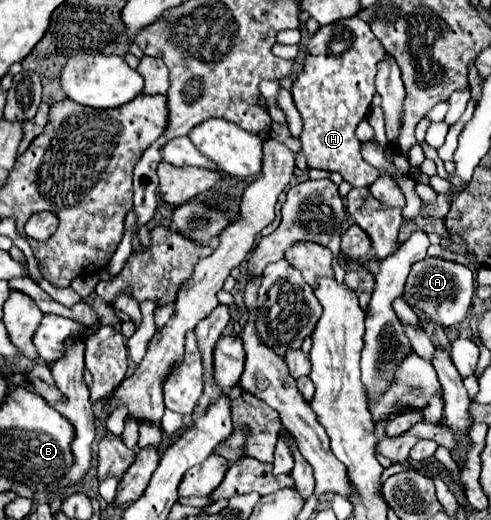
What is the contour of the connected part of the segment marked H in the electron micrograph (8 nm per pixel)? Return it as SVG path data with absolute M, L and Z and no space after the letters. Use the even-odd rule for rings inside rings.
M357 16L321 26L309 38L309 42L305 46L303 70L293 80L293 90L291 90L295 108L299 110L299 114L303 118L303 130L301 130L299 138L301 138L301 144L303 144L303 154L305 154L305 160L307 160L307 168L339 172L343 176L343 180L349 182L353 188L371 186L377 180L379 172L361 158L361 152L359 152L361 142L355 136L355 128L367 116L367 110L371 106L371 98L375 94L377 64L383 58L389 58L387 50L383 48L383 44L379 44L379 40L371 32L371 28ZM333 46L339 46L341 50L335 52Z

